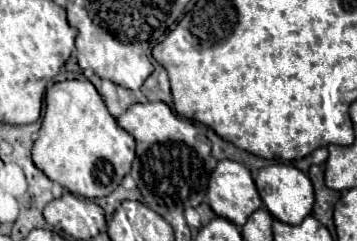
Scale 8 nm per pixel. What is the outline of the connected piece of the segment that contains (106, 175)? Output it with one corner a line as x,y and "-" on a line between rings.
63,81
47,89
45,117
33,145
33,163
51,181
79,197
105,197
131,171
133,157
135,139
117,125
91,81

